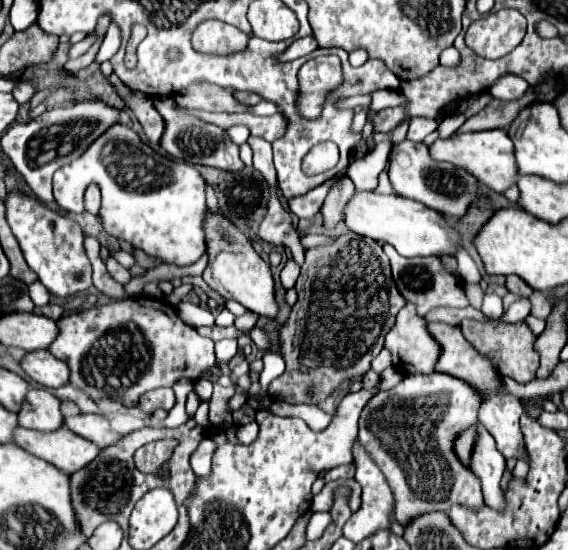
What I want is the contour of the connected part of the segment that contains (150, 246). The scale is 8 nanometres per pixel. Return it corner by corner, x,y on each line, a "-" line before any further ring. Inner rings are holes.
113,125
79,159
55,171
53,195
57,205
73,213
73,203
83,199
91,183
97,183
103,195
99,215
107,235
125,239
147,255
179,267
195,263
205,253
205,179
193,163
163,157
143,143
133,129
-
105,153
111,155
113,177
105,163

